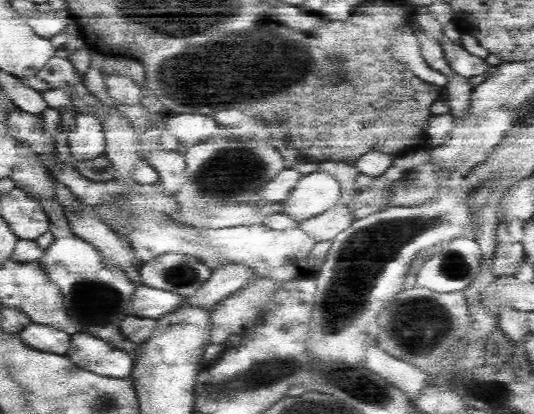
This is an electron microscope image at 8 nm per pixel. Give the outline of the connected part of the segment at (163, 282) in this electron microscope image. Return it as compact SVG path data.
M164 253L140 271L142 283L181 296L192 295L204 285L213 270L191 255Z

